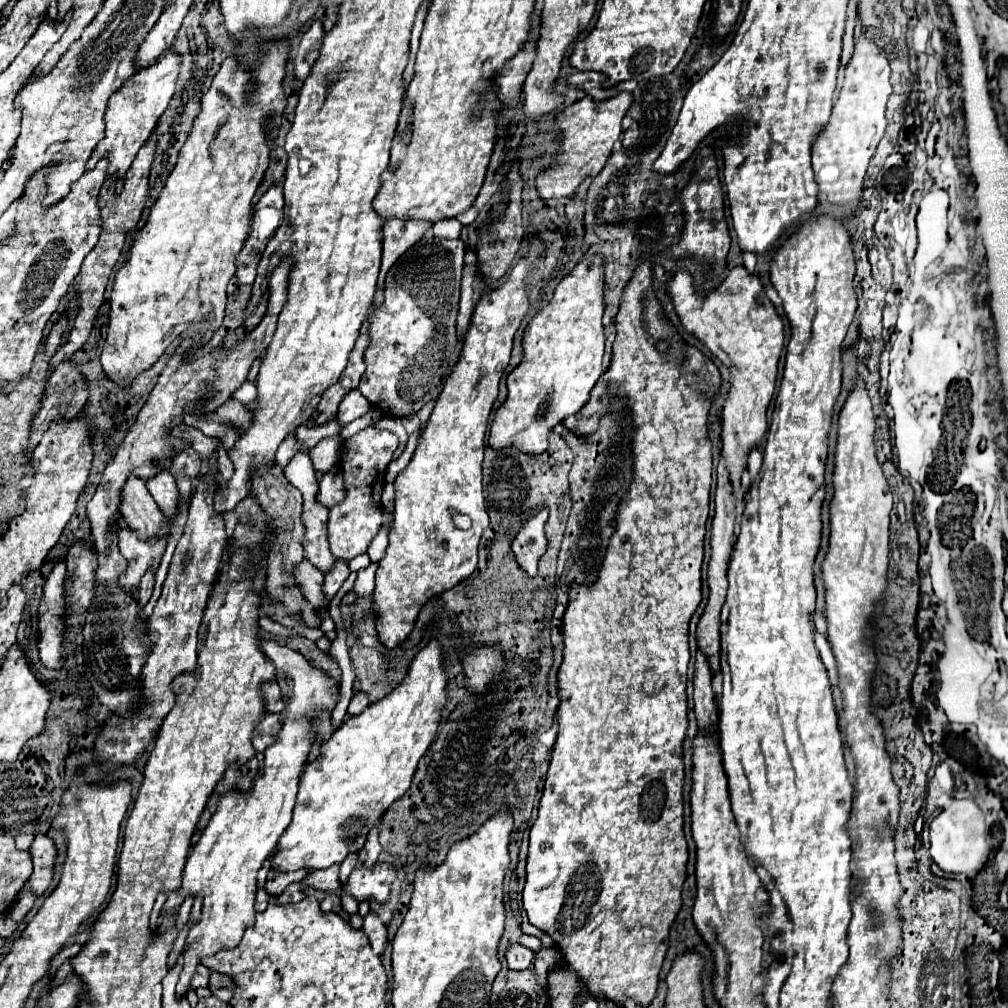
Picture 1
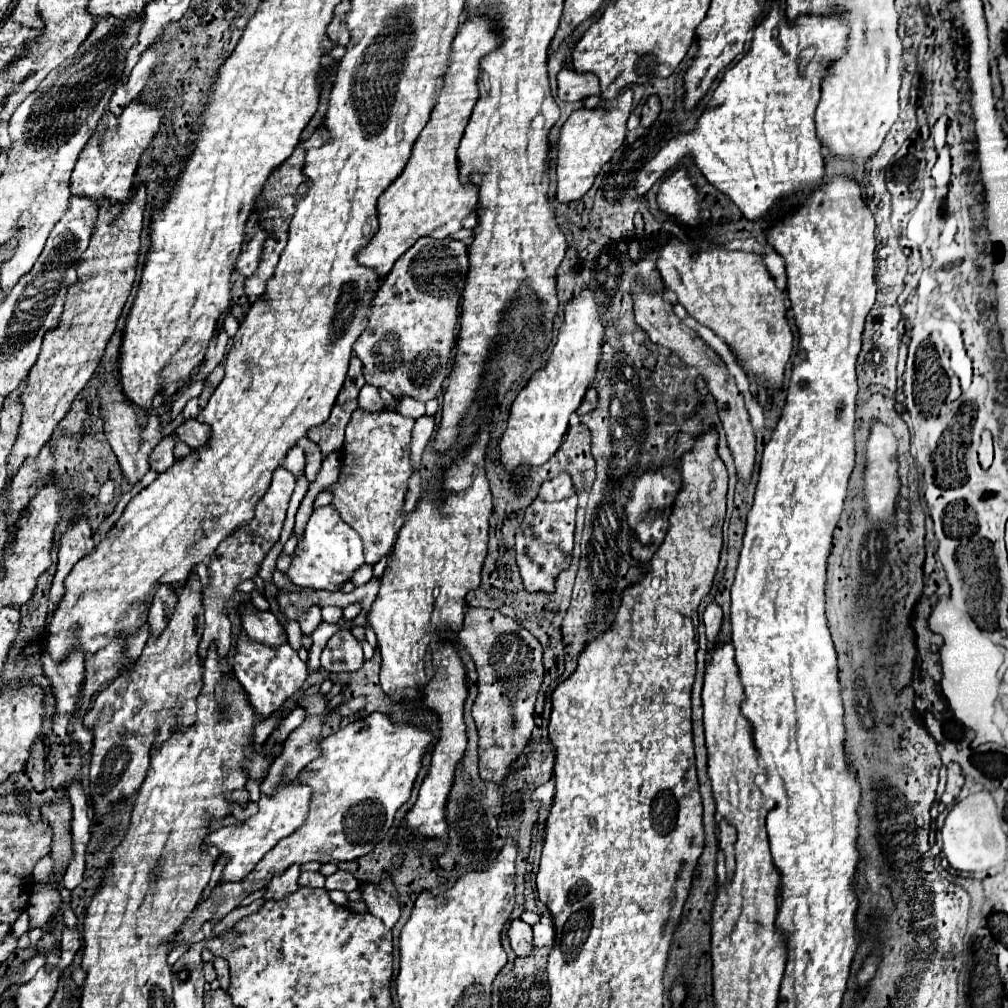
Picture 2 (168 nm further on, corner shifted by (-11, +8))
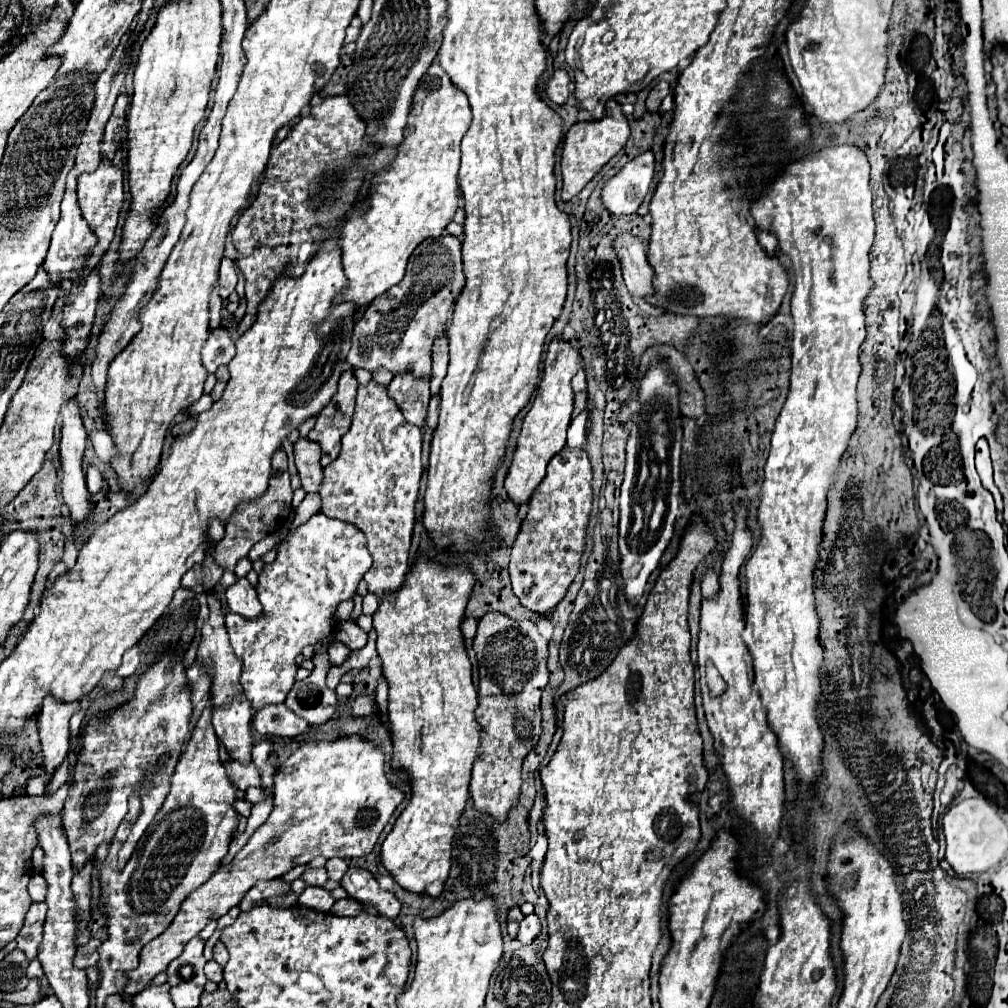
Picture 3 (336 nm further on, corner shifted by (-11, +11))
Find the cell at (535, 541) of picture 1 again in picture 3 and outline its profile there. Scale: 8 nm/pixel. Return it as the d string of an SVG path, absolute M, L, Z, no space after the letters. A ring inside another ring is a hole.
M564 448L550 460L544 480L530 498L530 510L512 546L510 580L522 606L542 614L564 598L580 568L590 508L592 468L588 456L580 448Z

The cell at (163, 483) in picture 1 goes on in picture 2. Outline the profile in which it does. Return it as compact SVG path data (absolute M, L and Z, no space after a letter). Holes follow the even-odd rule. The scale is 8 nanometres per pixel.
M164 437L158 447L154 449L154 453L150 455L150 469L154 469L156 473L166 471L168 467L172 467L174 463L174 437Z

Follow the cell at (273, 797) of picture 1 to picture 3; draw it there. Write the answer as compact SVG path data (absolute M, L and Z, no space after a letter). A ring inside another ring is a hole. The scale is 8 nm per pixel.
M238 578L228 590L226 590L226 602L228 608L244 618L260 618L264 614L256 590L250 586L246 578Z

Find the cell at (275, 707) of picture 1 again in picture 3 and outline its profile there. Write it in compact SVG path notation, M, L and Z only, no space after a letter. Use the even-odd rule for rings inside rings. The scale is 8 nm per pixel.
M322 512L314 514L306 524L296 528L278 546L276 560L264 566L258 586L256 586L258 600L264 608L262 618L248 620L232 612L226 614L226 628L228 628L230 644L234 648L234 654L238 654L238 658L242 660L240 684L254 710L260 710L266 704L280 704L286 700L286 694L294 686L294 676L298 672L296 656L302 652L304 646L316 644L320 638L328 636L334 630L332 616L334 616L338 602L352 598L358 582L362 580L362 576L368 572L370 566L372 566L372 558L366 548L364 534L354 524L328 518Z

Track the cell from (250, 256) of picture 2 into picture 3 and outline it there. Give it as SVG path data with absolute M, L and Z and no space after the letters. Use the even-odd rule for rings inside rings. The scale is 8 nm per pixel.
M224 258L224 262L220 264L220 278L218 278L218 288L220 288L220 296L228 298L238 282L238 262L236 258Z

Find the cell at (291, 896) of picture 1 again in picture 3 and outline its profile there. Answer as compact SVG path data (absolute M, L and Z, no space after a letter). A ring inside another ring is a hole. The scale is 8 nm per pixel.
M308 868L304 874L302 874L302 880L308 884L308 886L322 886L328 876L326 876L326 868Z

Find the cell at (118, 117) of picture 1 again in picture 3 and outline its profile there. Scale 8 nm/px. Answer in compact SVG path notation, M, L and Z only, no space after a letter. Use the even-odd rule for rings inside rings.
M120 150L116 152L116 156L112 160L102 158L100 166L94 172L78 176L78 202L80 202L80 210L82 210L84 220L88 222L90 230L98 236L98 244L92 252L92 258L88 260L88 268L94 268L94 266L98 266L102 254L108 250L108 246L114 238L118 214L124 204L124 160L122 160Z

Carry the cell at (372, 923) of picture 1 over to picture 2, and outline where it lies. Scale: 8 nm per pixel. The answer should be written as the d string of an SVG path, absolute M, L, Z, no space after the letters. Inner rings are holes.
M366 881L360 883L360 889L362 889L362 901L368 905L368 913L382 919L386 927L392 927L400 919L400 903L392 895L384 893L382 889Z

